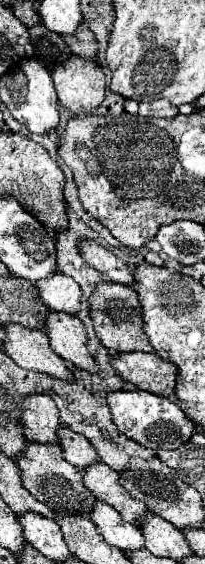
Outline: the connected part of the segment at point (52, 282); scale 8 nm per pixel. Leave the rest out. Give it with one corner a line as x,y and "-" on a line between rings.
57,272
41,282
35,282
35,286
41,294
41,302
45,302
45,306
49,306
51,310
61,310
67,314
77,312
81,290
77,282
73,282
73,278

